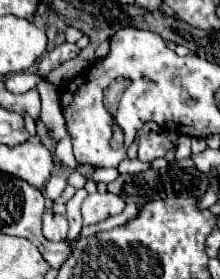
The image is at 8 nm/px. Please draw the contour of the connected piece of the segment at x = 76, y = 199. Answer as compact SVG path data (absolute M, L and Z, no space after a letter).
M84 188L76 190L76 194L66 202L66 218L70 224L70 232L68 232L68 240L76 240L80 230L82 230L82 216L80 216L80 204L82 200L88 196L88 192Z

